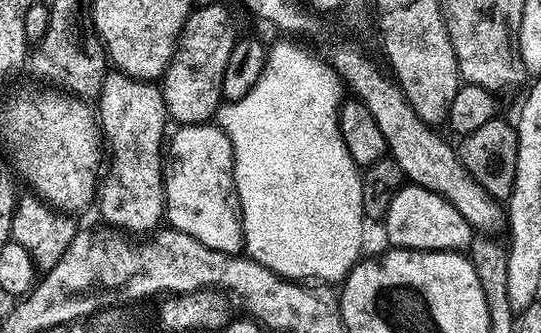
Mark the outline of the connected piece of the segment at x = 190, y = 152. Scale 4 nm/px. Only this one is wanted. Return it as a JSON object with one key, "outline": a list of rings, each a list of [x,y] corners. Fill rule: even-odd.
{"outline":[[[215,123],[182,124],[166,144],[164,211],[175,231],[198,238],[210,250],[239,253],[244,247],[240,199],[232,177],[232,143]]]}

